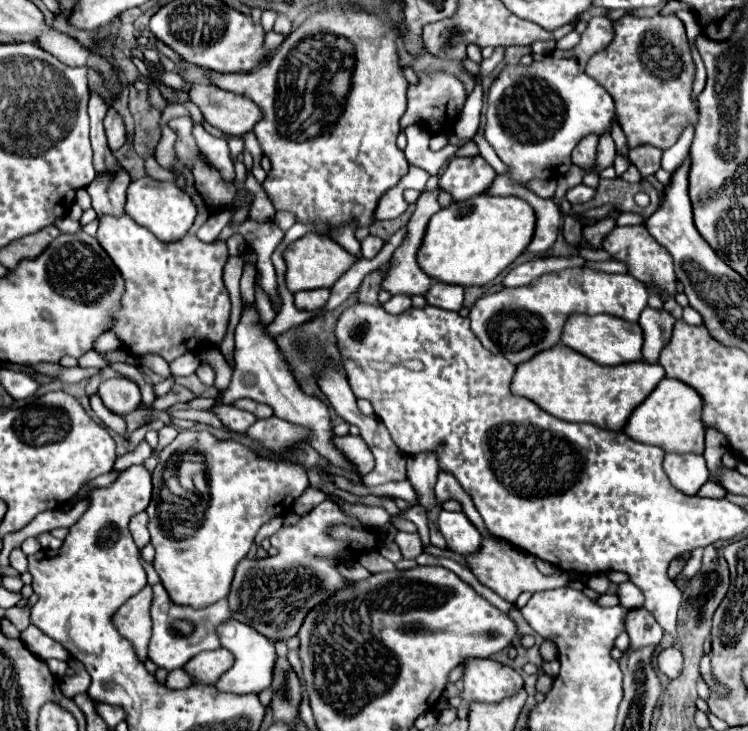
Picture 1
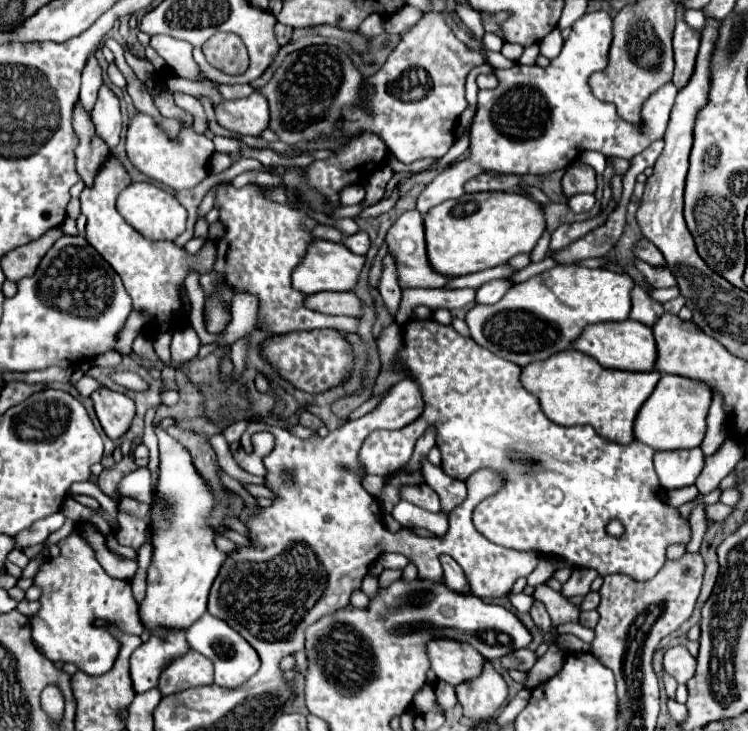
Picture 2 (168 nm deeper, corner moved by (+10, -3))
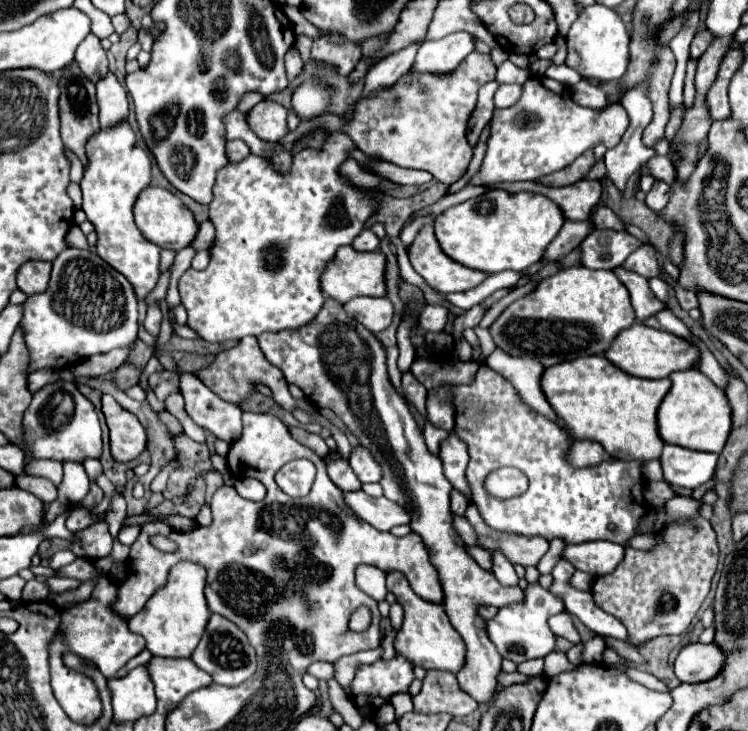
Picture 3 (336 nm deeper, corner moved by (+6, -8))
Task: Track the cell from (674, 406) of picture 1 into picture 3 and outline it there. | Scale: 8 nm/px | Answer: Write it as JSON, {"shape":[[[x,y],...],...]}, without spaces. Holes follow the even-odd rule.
{"shape":[[[698,368],[674,372],[670,380],[672,380],[672,388],[662,400],[658,410],[658,424],[660,424],[658,428],[660,428],[662,440],[666,444],[672,442],[684,448],[720,454],[732,428],[732,410],[724,390],[718,388]]]}

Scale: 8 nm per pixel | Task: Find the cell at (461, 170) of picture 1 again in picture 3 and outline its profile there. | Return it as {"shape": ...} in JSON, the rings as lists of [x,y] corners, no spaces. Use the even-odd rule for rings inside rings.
{"shape":[[[586,150],[574,164],[570,164],[568,168],[556,172],[556,174],[550,174],[548,178],[544,178],[544,182],[548,186],[568,186],[572,182],[578,182],[582,178],[586,178],[586,174],[590,172],[590,168],[596,164],[596,158],[594,158],[594,150]]]}

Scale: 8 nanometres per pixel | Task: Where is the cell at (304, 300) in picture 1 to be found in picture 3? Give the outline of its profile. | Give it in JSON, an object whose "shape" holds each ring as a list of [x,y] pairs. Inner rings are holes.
{"shape":[[[354,298],[346,306],[346,314],[354,316],[360,324],[370,328],[374,334],[388,328],[394,318],[394,306],[388,298]]]}

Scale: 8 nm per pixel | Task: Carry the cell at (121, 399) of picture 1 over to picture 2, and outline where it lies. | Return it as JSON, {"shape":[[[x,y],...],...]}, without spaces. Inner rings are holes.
{"shape":[[[96,389],[90,397],[104,433],[112,441],[118,441],[132,425],[134,401],[128,395],[110,389]]]}

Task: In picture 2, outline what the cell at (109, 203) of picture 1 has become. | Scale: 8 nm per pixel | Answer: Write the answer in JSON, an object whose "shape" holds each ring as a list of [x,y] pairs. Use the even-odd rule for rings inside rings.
{"shape":[[[80,103],[74,109],[74,131],[80,139],[80,145],[76,147],[76,169],[84,181],[86,187],[94,185],[96,173],[100,167],[110,159],[110,149],[102,139],[96,137],[94,125],[86,113],[82,113]]]}

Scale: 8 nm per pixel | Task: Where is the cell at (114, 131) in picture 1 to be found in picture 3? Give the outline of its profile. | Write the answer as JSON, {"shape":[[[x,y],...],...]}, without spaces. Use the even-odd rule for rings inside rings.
{"shape":[[[108,72],[104,78],[96,82],[98,88],[98,104],[100,104],[100,126],[108,128],[116,124],[122,116],[128,116],[128,100],[126,90],[120,86],[114,72]]]}

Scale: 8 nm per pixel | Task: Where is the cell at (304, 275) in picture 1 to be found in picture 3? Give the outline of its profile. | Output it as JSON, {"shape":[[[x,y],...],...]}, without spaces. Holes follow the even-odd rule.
{"shape":[[[342,246],[334,260],[326,266],[322,274],[322,290],[340,304],[350,302],[356,296],[386,296],[386,256],[380,250],[358,252],[352,246]]]}

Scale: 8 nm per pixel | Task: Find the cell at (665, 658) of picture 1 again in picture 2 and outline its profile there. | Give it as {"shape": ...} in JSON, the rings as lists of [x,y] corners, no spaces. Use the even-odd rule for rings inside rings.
{"shape":[[[678,645],[678,647],[670,647],[664,653],[662,659],[662,667],[668,675],[672,675],[678,683],[686,683],[694,671],[696,671],[696,659],[688,653],[686,647]]]}

